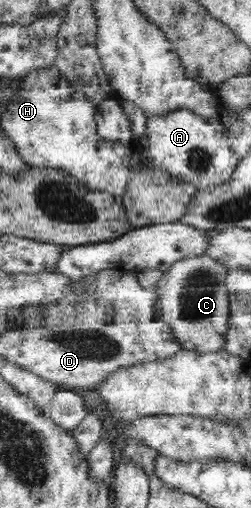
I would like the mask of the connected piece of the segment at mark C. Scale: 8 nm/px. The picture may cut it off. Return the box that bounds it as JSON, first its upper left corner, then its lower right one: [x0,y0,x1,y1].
[157,254,230,352]

